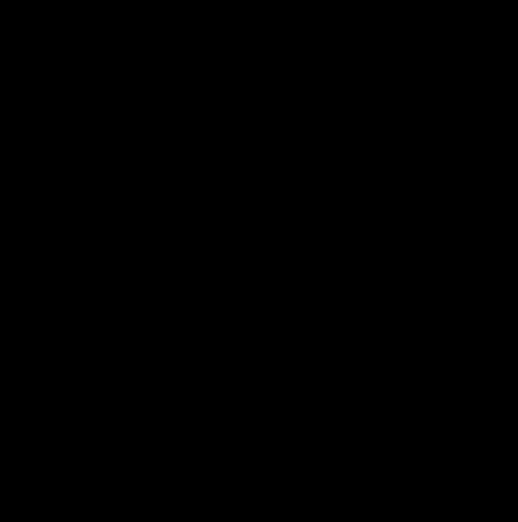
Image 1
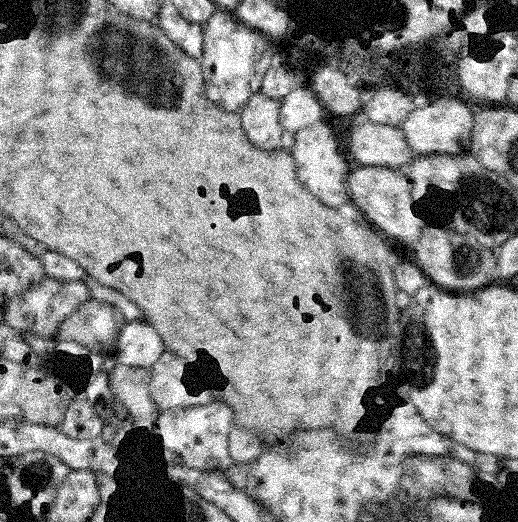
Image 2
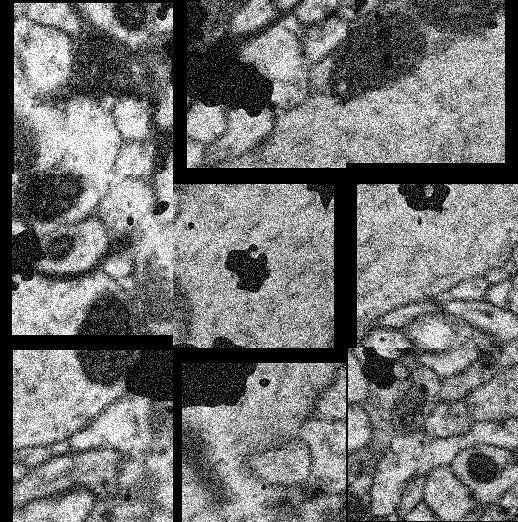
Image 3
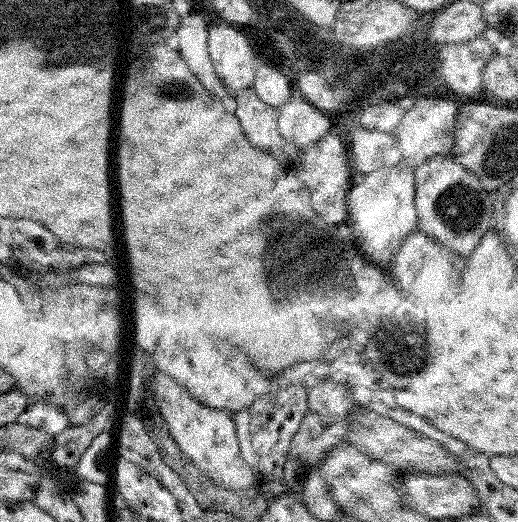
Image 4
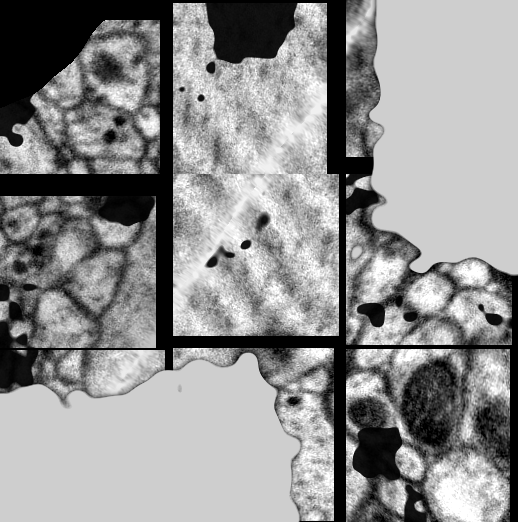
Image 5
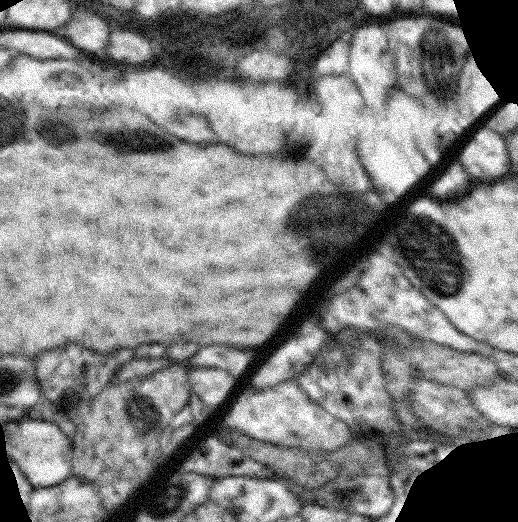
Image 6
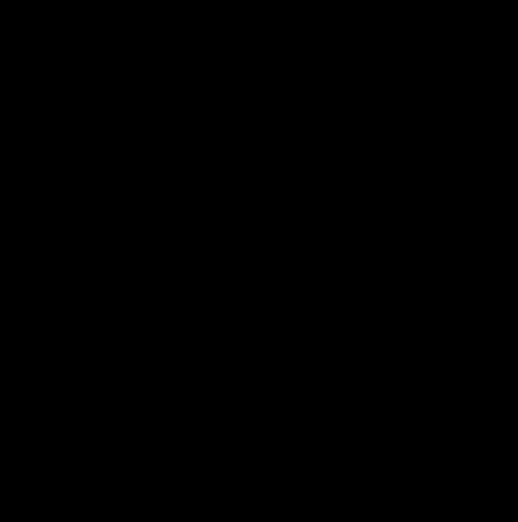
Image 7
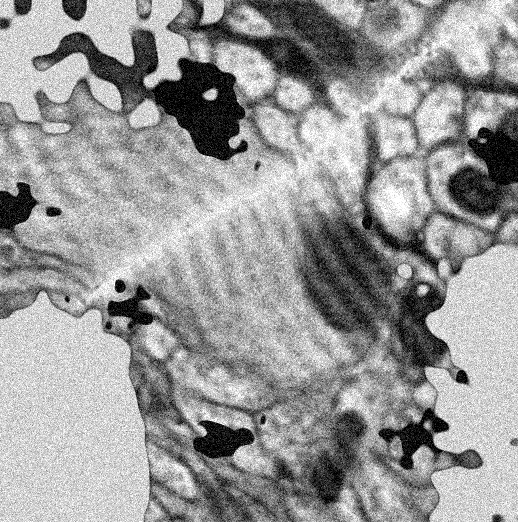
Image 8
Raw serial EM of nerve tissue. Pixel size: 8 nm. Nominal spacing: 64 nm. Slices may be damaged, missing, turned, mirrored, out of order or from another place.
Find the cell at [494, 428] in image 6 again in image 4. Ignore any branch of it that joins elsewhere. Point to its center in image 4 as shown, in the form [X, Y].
[366, 484]

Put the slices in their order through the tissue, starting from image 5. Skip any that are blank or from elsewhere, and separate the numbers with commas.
5, 2, 3, 8, 4, 6

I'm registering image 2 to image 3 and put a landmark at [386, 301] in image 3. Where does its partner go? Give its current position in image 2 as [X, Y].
[142, 293]

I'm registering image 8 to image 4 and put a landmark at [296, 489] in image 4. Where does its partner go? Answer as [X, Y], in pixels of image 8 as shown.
[327, 494]

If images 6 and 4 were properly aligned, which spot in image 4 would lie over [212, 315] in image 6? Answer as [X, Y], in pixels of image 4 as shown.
[164, 264]

